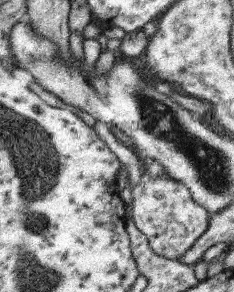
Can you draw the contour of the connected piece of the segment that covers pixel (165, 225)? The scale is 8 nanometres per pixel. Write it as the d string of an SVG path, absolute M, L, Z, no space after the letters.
M144 173L132 189L132 221L147 238L150 249L156 256L180 260L208 230L212 215L192 199L190 190L185 185L165 175L150 176Z

